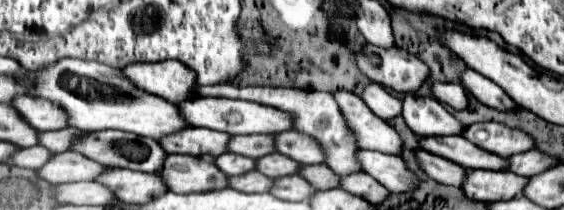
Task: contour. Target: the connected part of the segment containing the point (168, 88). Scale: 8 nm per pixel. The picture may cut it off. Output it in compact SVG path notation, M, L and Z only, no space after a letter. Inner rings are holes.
M163 60L155 64L131 64L123 68L123 74L139 88L163 96L165 100L179 104L187 98L195 98L191 90L197 90L195 74L177 60Z

